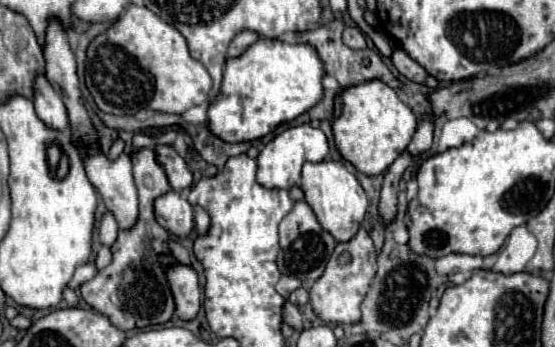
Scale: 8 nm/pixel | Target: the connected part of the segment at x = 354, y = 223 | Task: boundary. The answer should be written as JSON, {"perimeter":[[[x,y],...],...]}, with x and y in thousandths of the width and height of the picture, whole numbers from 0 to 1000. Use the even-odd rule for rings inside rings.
{"perimeter":[[[584,461],[573,473],[551,467],[544,484],[541,542],[548,548],[548,571],[566,605],[577,651],[587,669],[595,669],[605,697],[627,697],[645,669],[663,605],[663,571],[641,507],[627,496],[616,467],[602,467],[602,461]]]}

